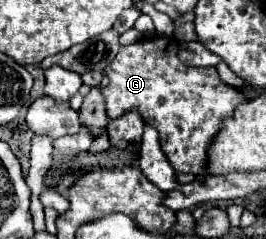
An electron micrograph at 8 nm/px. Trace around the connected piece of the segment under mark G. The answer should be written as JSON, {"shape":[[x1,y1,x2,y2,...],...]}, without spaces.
{"shape":[[155,36,155,38,139,40,131,46,121,46,115,60,105,68,105,74,109,76,109,84,103,88,103,96,107,102,107,106,105,106,107,116,117,118,123,112,129,112,133,108,139,110,143,120,157,128,161,150,165,152,171,166,177,172,193,172,197,176,205,174,203,166,207,162,207,158,205,158,207,146,209,146,209,140,219,130,219,122,227,116,231,116,235,106,245,100,237,88,221,82,221,78,213,66,193,68,193,66,181,64,181,60,177,58,177,40,171,36,169,38,167,36]]}

